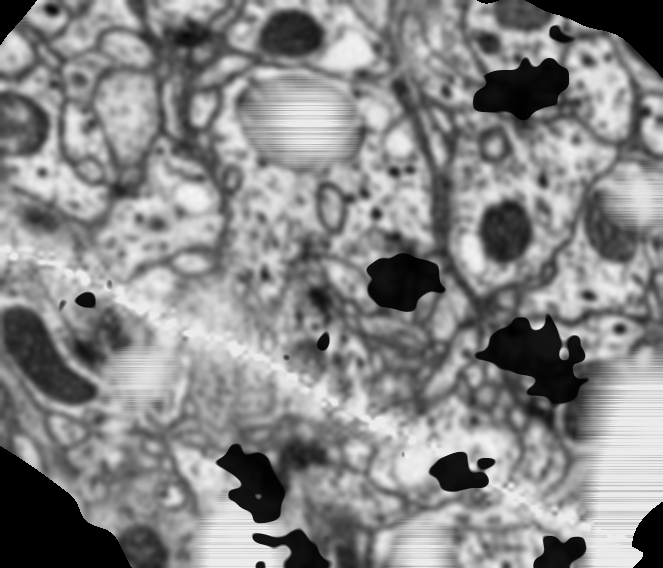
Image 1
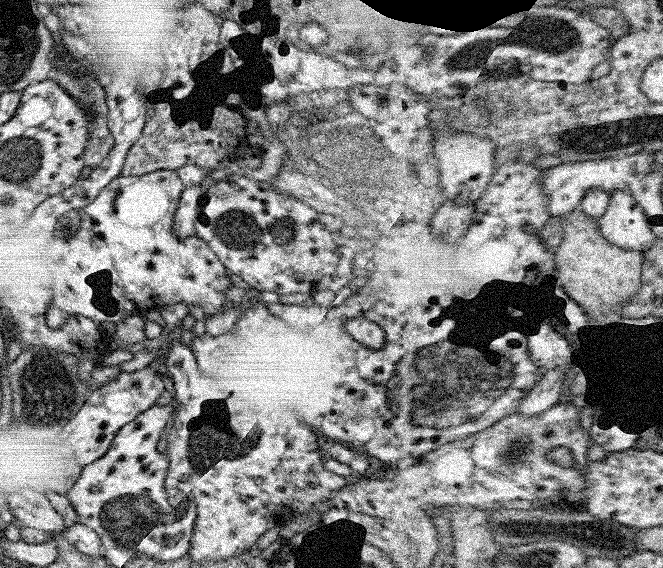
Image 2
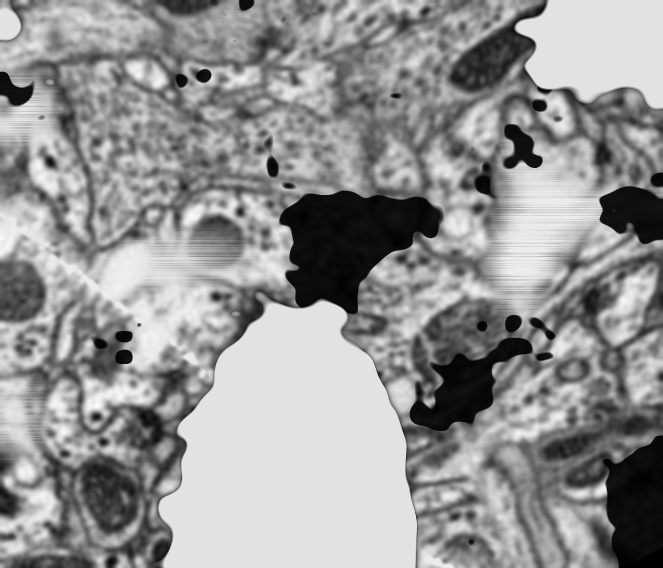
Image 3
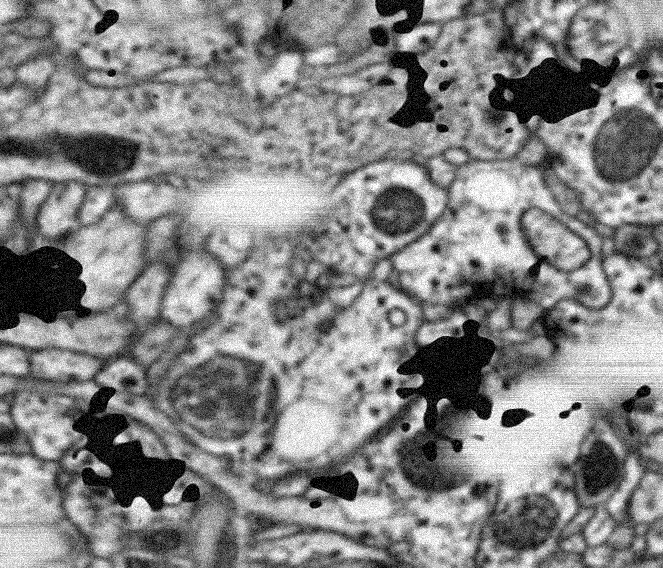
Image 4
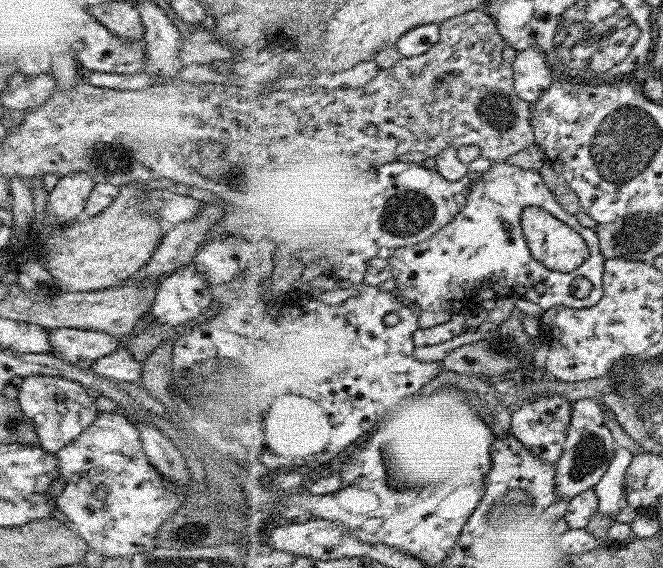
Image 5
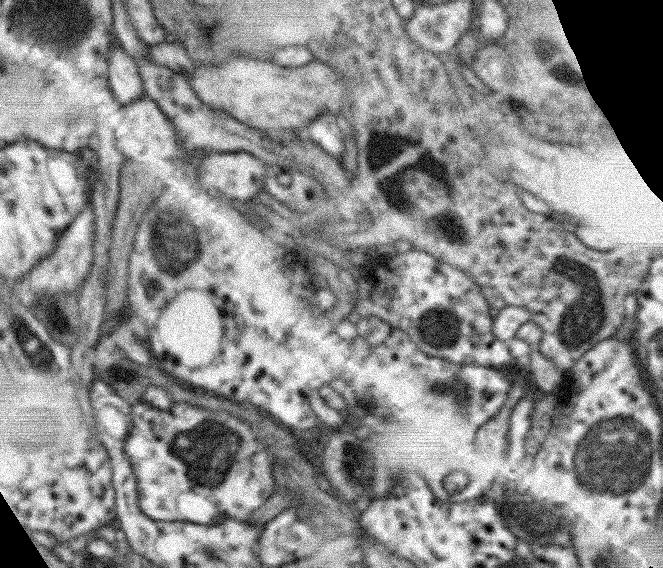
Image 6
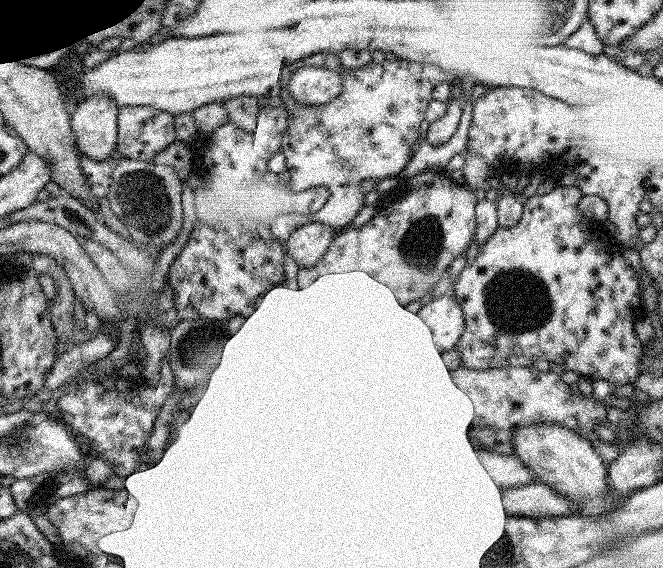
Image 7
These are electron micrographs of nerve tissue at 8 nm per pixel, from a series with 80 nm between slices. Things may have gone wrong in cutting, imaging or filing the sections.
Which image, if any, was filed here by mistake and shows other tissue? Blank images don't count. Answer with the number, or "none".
7

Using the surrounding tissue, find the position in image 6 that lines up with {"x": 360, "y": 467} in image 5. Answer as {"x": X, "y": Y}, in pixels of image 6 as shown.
{"x": 188, "y": 408}

